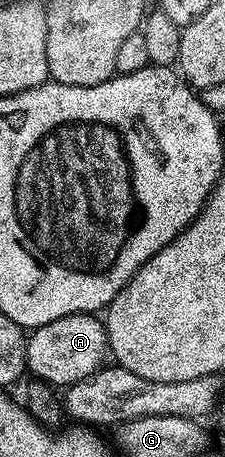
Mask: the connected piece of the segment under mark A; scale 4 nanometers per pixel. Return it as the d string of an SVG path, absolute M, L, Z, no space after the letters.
M93 314L55 318L55 322L47 322L47 326L32 329L25 341L28 371L50 386L68 386L95 374L106 363L105 356L107 360L105 326Z

